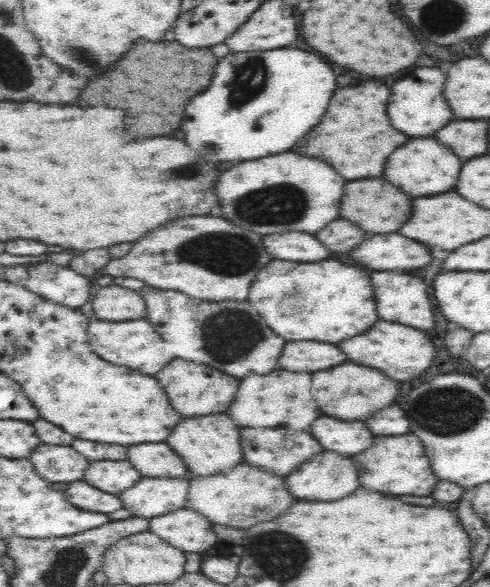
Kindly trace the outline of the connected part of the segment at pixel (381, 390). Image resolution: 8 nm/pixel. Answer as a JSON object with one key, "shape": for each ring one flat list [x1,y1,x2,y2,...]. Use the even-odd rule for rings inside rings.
{"shape":[[341,364,331,372,315,372,311,376,311,394,315,396,319,410,325,416,343,418,347,422,367,420,369,412,379,412,385,406,391,406,397,398,397,382,383,376,379,370,371,370,367,366,357,364]]}

